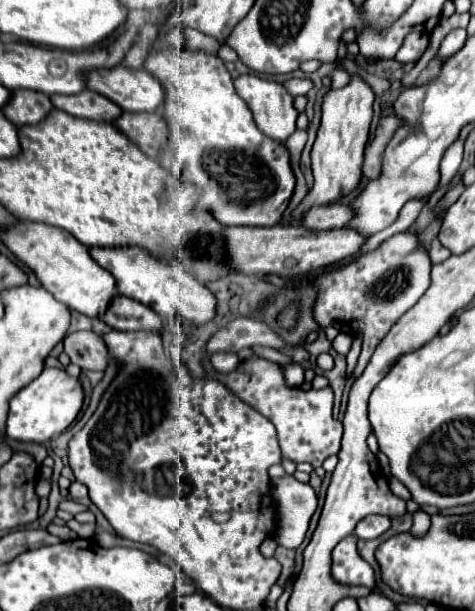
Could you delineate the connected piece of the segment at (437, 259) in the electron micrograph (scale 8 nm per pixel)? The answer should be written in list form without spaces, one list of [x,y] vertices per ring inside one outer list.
[[[433,239],[431,241],[431,249],[429,249],[429,257],[431,257],[431,263],[435,265],[435,263],[443,263],[447,257],[449,257],[451,253],[437,241],[437,239]]]

